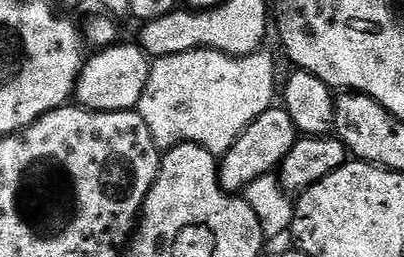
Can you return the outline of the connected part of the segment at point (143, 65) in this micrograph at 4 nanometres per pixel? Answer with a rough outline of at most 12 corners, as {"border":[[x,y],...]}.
{"border":[[120,41],[94,52],[75,82],[89,111],[134,111],[152,60]]}

